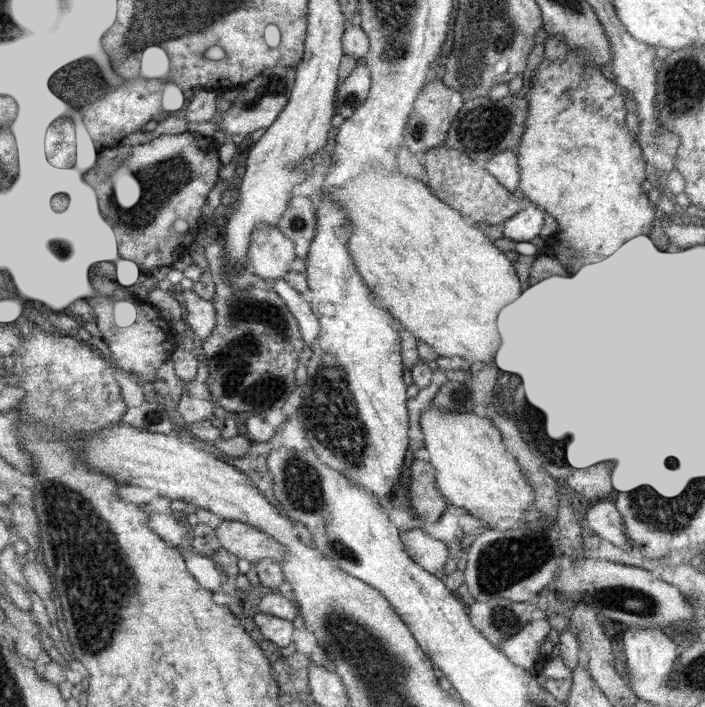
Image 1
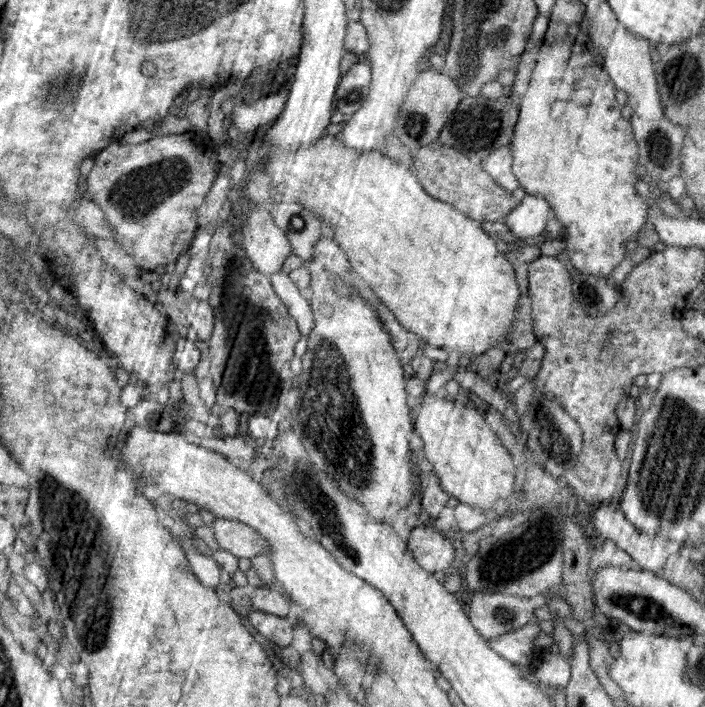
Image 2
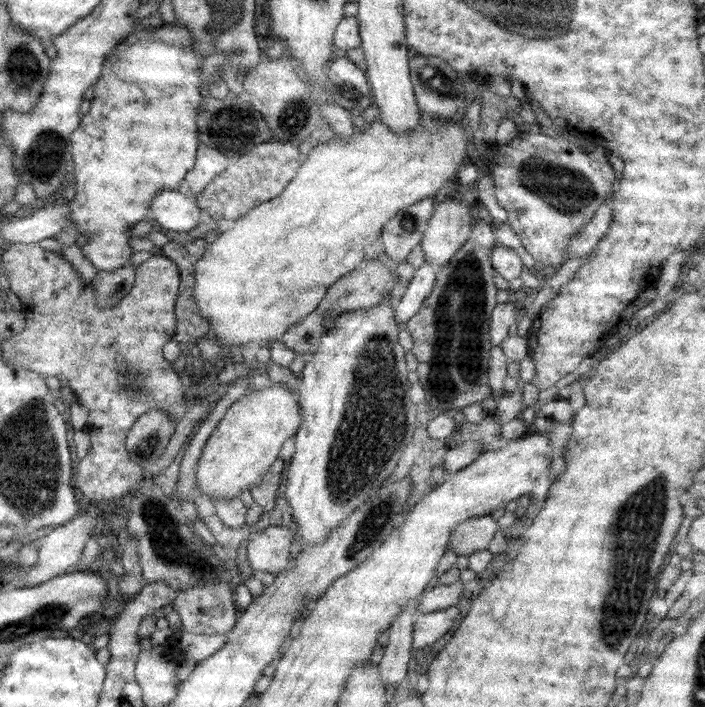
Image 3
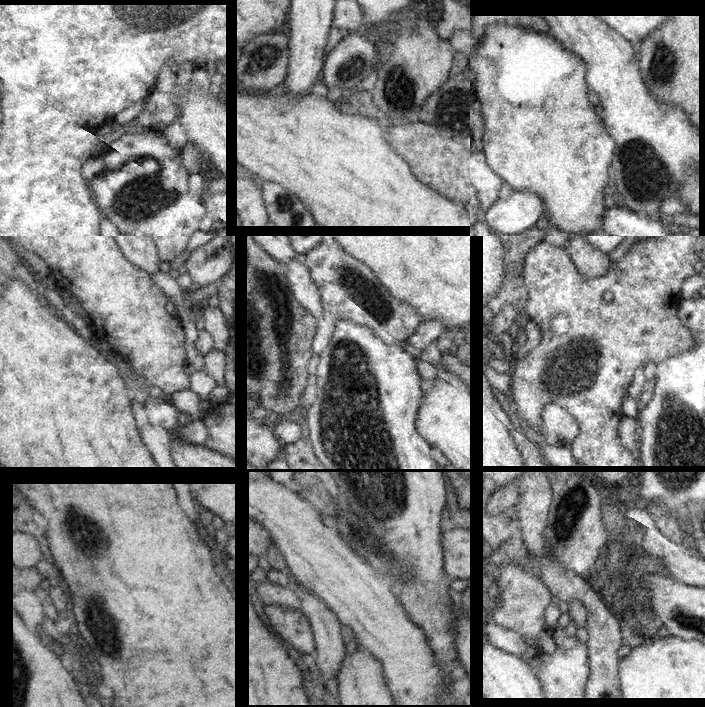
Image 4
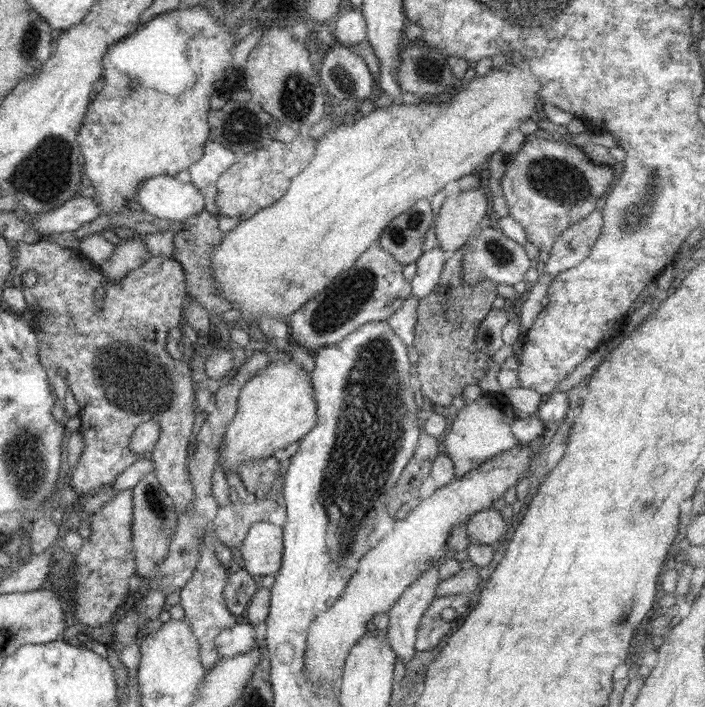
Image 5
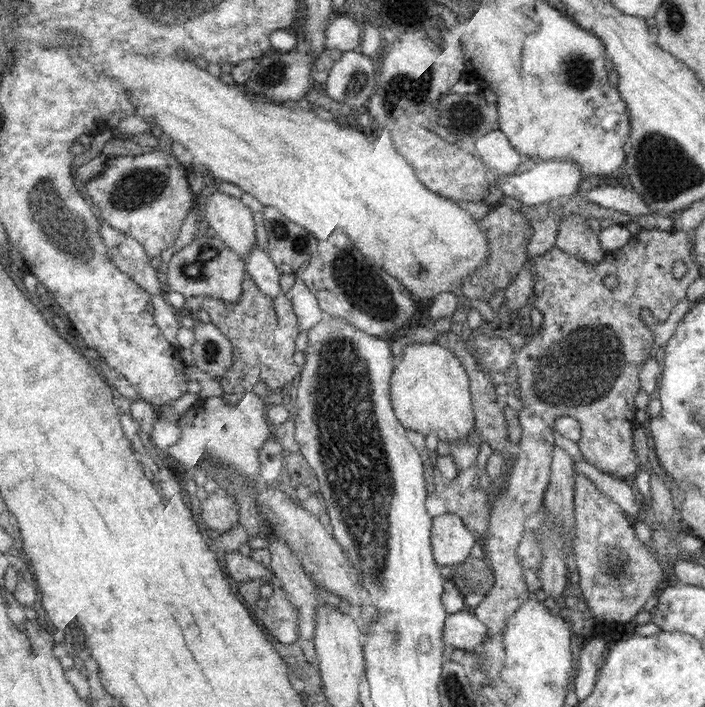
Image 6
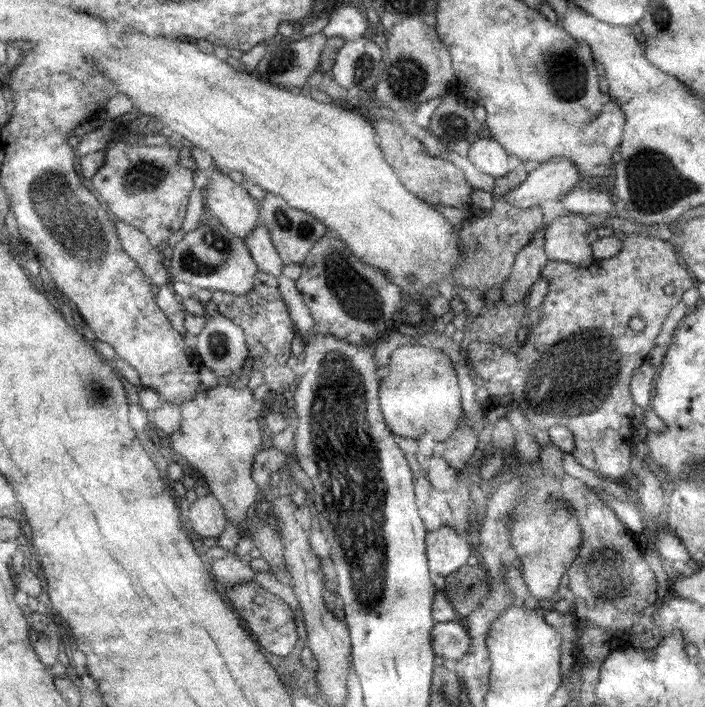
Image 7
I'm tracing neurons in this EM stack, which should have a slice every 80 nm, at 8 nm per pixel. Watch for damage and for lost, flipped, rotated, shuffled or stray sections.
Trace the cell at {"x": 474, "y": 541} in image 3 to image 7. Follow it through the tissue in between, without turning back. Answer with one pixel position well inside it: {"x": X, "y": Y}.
{"x": 209, "y": 519}

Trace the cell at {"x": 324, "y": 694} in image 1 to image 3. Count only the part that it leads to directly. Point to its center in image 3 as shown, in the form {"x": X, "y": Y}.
{"x": 392, "y": 669}

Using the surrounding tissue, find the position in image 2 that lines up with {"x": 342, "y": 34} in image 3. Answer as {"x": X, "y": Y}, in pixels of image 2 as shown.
{"x": 362, "y": 34}

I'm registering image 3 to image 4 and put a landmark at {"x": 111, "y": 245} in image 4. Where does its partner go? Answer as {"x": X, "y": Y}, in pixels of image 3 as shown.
{"x": 603, "y": 243}

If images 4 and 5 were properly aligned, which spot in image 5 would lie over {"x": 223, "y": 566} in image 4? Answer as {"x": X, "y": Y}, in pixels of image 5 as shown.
{"x": 504, "y": 547}

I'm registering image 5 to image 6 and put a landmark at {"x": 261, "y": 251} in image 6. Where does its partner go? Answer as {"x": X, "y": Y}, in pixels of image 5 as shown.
{"x": 436, "y": 241}

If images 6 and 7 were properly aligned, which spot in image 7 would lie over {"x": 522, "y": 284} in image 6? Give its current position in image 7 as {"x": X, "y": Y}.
{"x": 515, "y": 294}

